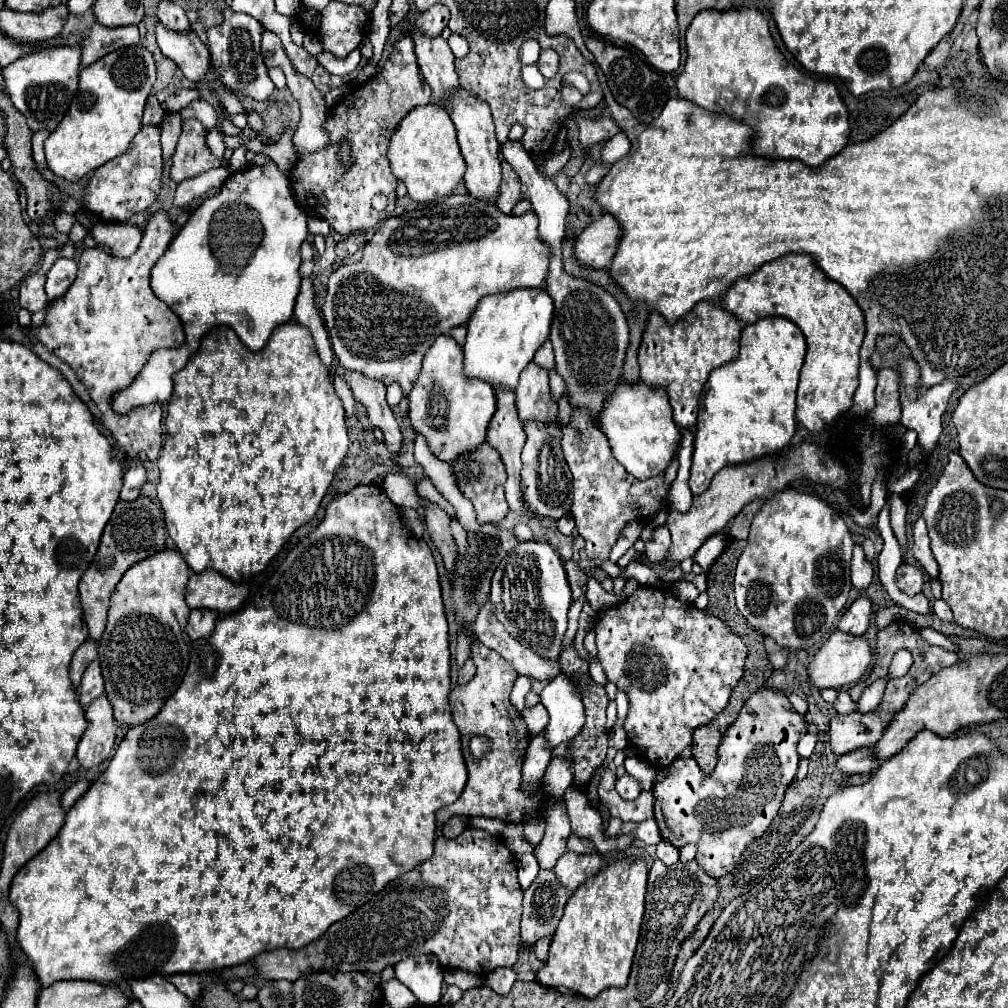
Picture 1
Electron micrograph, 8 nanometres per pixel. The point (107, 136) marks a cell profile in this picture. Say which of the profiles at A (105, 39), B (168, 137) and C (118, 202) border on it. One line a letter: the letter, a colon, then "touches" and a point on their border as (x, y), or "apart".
A: touches (109, 52)
B: apart
C: touches (120, 153)

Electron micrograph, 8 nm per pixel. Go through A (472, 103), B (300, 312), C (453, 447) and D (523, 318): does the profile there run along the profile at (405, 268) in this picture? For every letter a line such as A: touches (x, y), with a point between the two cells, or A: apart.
A: touches (482, 199)
B: touches (327, 333)
C: touches (420, 371)
D: touches (499, 294)

